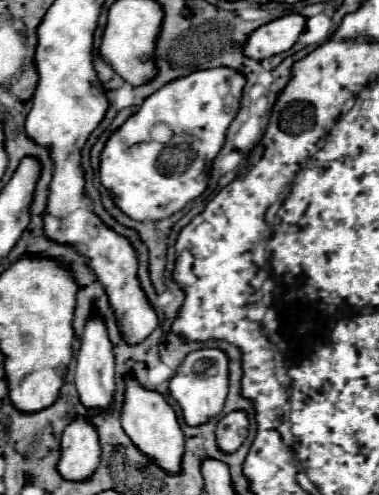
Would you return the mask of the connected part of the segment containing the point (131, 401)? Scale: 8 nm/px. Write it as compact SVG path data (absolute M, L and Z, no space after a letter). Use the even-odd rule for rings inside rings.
M128 373L124 375L124 405L122 405L122 427L132 443L154 459L156 465L168 473L180 471L180 459L184 453L184 433L178 425L176 413L166 397L154 389L146 389L140 381Z

